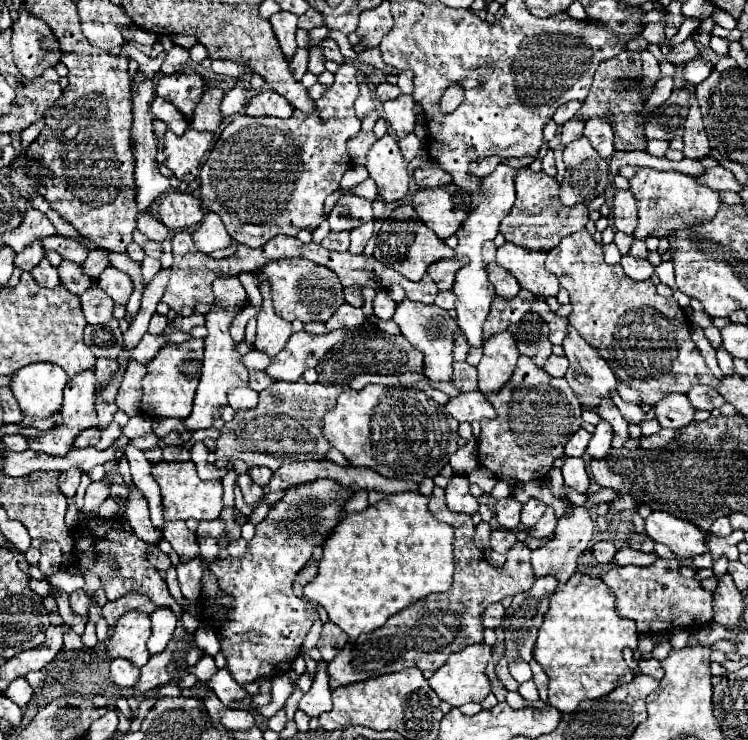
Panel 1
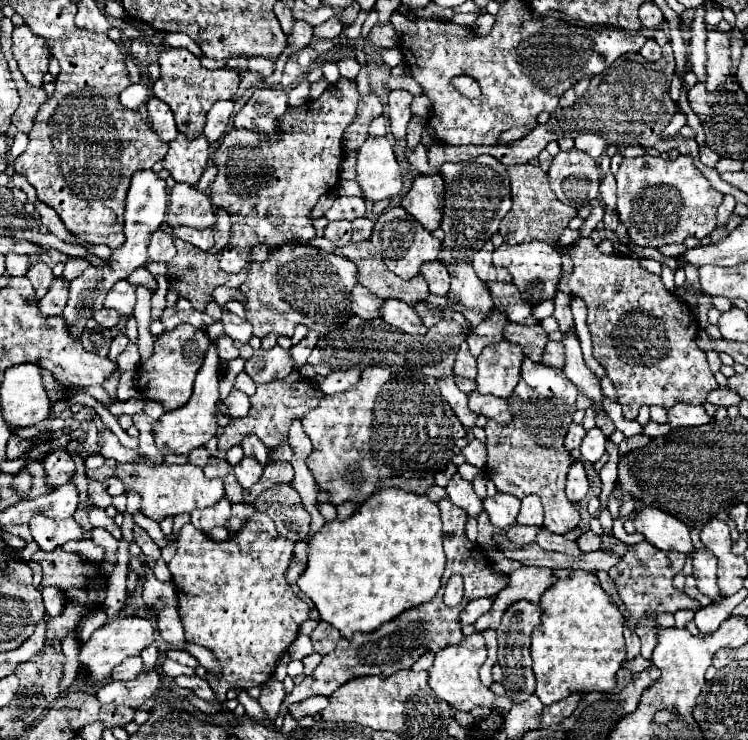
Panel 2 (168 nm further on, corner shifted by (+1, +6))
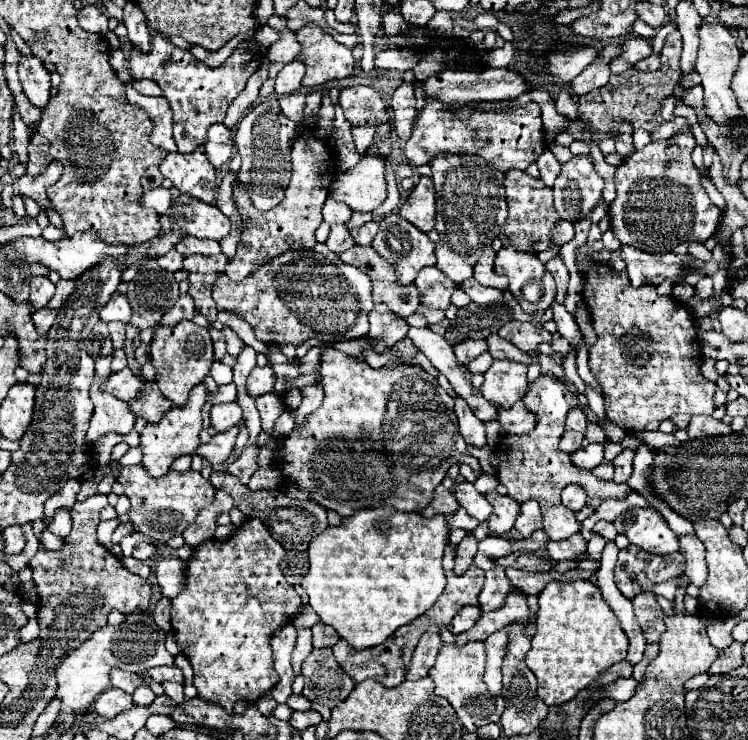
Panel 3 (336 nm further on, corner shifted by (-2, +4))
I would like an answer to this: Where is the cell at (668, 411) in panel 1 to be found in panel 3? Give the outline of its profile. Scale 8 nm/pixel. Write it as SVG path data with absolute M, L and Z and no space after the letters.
M694 415L688 425L690 439L704 439L704 437L716 437L716 435L730 435L730 433L732 433L730 425L706 415Z

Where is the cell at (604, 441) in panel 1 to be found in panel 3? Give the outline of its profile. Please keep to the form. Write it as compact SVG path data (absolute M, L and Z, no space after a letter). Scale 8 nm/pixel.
M590 443L586 447L582 447L580 451L572 453L572 465L582 467L582 469L594 469L602 463L604 455L602 455L602 445L600 443Z

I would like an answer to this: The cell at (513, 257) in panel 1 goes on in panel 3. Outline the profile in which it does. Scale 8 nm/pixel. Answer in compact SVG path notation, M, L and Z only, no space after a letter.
M502 247L496 253L494 271L508 277L508 289L524 311L534 313L552 305L556 297L556 283L536 255Z

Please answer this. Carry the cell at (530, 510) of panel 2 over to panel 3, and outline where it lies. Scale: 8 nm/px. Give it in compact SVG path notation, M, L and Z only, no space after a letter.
M526 501L520 505L520 515L516 519L514 529L524 539L528 539L534 531L540 529L540 507L536 501Z

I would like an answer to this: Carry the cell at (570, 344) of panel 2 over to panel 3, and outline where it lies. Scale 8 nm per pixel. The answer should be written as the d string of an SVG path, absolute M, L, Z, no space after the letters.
M558 301L552 303L552 311L554 311L554 321L558 325L558 333L568 339L574 347L578 347L578 343L582 341L582 333L580 333L580 327L578 323L574 321L574 317L566 311L566 307Z

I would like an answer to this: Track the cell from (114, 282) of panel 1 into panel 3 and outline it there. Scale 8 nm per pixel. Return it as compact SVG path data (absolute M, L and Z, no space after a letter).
M112 295L112 299L108 301L108 305L100 311L100 319L104 323L110 323L110 321L128 323L130 315L132 315L132 309L130 309L128 299L124 295Z

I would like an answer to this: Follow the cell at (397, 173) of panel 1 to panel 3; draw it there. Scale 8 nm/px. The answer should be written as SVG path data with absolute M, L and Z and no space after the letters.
M370 153L364 155L350 171L334 175L328 195L334 201L346 203L352 211L374 211L386 199L384 159Z

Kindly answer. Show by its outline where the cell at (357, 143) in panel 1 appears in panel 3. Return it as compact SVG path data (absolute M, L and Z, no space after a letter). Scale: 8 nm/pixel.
M352 87L340 93L340 107L352 125L386 123L388 111L382 97L370 87Z

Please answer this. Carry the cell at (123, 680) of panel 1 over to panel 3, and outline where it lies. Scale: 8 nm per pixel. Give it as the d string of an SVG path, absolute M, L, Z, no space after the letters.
M112 669L112 671L110 671L110 681L112 681L112 687L118 687L118 689L130 693L130 695L132 695L132 693L136 691L136 687L140 687L140 683L142 683L140 675L128 673L128 671L120 671L120 669Z

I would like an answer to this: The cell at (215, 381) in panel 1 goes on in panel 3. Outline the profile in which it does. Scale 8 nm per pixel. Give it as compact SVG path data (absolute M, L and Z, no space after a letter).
M196 385L190 391L190 399L184 407L172 407L158 423L148 423L144 427L144 431L140 433L140 449L142 449L142 463L140 465L146 469L146 473L150 477L156 479L156 477L164 475L170 469L174 459L196 451L196 447L200 445L200 437L198 437L198 433L202 431L200 409L204 403L206 403L206 387Z

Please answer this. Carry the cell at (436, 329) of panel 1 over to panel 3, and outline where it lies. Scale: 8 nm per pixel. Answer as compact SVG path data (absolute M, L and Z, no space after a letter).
M456 397L456 415L458 415L458 425L460 425L460 435L464 437L464 441L472 447L484 447L486 445L486 429L480 423L480 419L476 419L476 415L472 415L472 411L468 411L468 405Z

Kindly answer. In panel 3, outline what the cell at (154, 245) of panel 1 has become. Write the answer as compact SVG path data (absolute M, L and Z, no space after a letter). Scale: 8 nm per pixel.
M172 249L172 251L168 251L164 257L160 257L160 259L156 259L156 261L158 261L158 265L160 265L162 269L166 269L166 271L170 271L170 273L176 273L176 271L182 269L184 257L182 257L176 249Z

